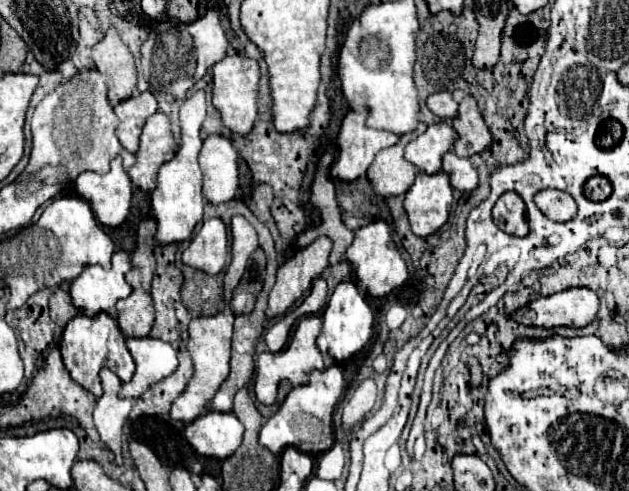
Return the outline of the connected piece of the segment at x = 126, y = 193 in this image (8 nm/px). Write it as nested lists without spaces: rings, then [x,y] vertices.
[[[121,156],[111,160],[107,174],[83,172],[75,180],[77,192],[91,204],[95,216],[105,226],[119,226],[131,210],[131,180],[121,164]]]

